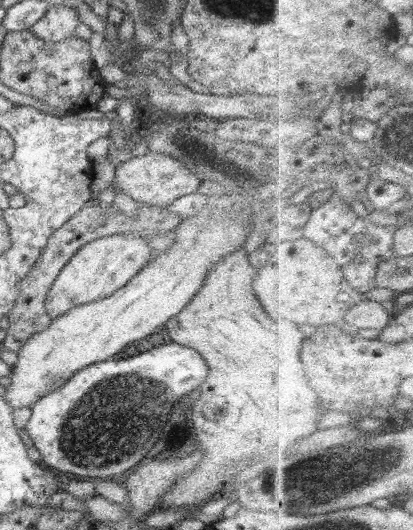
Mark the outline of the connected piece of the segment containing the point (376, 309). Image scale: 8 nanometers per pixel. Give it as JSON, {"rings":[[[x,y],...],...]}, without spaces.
{"rings":[[[366,299],[347,313],[347,320],[344,322],[359,326],[363,330],[377,329],[382,332],[390,326],[393,318],[394,315],[389,312],[385,304]]]}

